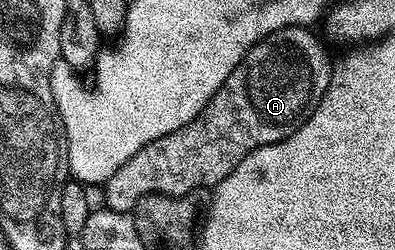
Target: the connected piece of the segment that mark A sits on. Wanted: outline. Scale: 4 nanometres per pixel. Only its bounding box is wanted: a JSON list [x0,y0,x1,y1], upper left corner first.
[103,26,334,214]

